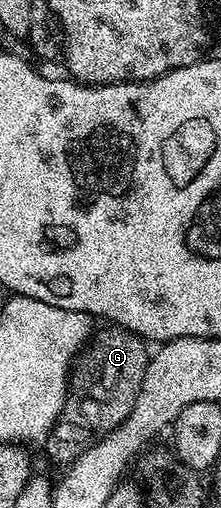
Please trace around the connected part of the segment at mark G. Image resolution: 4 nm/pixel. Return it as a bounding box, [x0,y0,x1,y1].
[47,325,151,465]

